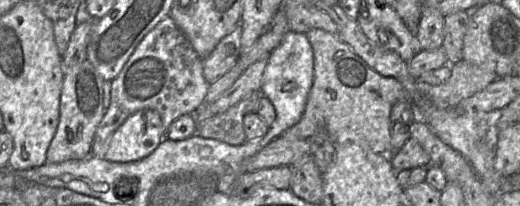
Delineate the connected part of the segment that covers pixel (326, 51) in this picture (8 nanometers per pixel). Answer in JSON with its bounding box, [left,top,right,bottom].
[280,29,411,155]

